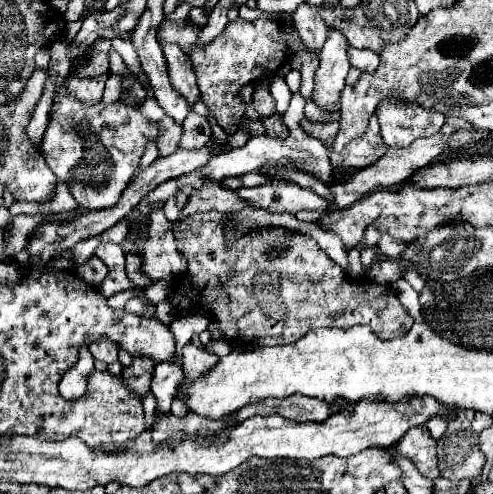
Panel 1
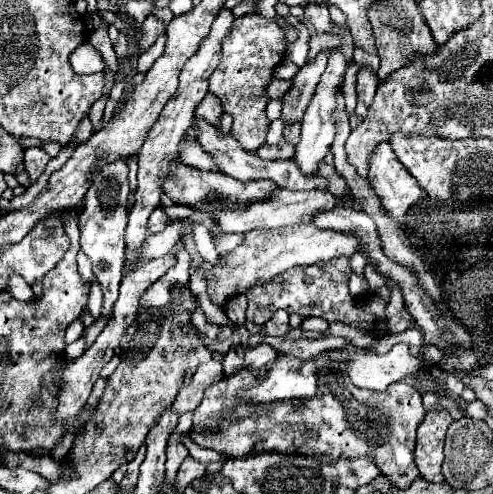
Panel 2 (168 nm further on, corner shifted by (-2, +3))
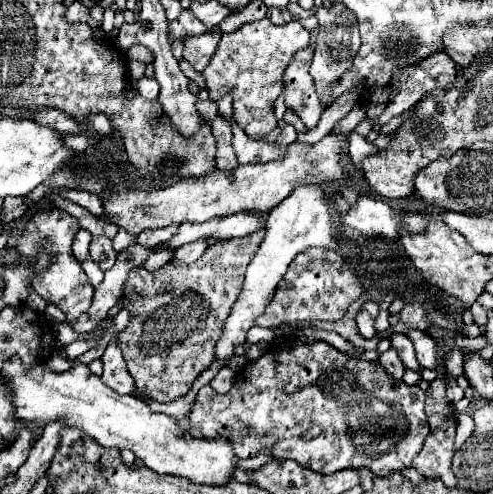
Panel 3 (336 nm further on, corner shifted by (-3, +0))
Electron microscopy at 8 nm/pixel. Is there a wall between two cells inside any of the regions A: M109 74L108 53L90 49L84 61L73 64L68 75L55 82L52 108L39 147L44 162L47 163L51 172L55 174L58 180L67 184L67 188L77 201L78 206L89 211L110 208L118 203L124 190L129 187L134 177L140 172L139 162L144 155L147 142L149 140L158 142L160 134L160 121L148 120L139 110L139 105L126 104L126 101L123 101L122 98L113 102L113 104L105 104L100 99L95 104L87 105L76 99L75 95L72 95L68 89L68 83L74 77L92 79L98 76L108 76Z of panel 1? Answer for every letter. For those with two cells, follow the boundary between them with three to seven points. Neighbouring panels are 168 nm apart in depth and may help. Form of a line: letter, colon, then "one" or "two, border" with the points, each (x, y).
A: one

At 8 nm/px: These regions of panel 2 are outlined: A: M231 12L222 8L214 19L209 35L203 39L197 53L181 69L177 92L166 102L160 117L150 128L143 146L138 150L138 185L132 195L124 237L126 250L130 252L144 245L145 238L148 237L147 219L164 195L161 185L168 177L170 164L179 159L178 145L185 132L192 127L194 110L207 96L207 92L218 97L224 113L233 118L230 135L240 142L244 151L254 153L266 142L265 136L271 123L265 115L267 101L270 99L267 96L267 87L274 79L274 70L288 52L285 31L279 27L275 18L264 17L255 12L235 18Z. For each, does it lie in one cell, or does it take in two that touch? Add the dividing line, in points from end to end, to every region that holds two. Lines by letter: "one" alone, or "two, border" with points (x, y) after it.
A: two, border (236, 18), (232, 21), (230, 30), (221, 39), (219, 61), (208, 77), (208, 91)

